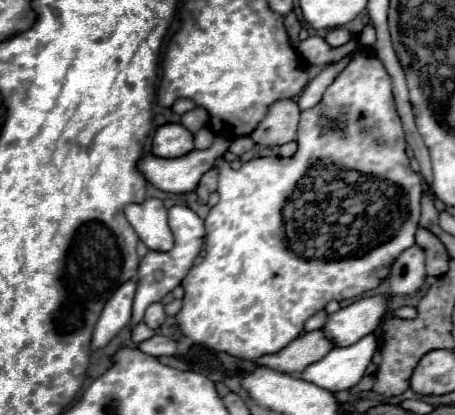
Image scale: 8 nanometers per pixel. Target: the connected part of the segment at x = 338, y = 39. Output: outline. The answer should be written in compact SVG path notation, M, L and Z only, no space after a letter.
M335 29L335 31L331 31L329 35L327 35L327 43L329 45L343 45L343 43L347 43L351 39L351 33L349 31L345 31L345 29Z

